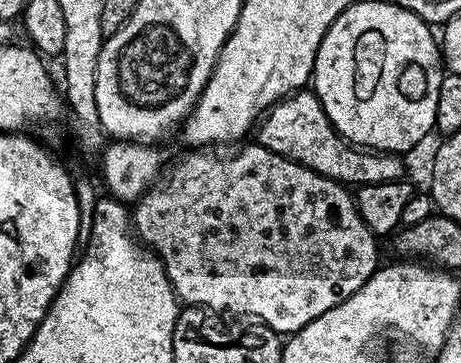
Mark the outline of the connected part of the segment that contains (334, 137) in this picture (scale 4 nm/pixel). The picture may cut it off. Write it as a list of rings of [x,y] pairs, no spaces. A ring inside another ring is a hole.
[[[312,89],[294,91],[270,107],[260,118],[255,128],[256,135],[256,146],[271,149],[271,153],[279,153],[279,157],[287,157],[331,181],[352,185],[357,189],[395,182],[406,174],[405,163],[401,160],[404,158],[400,154],[362,149],[344,139],[331,125],[319,97]]]

